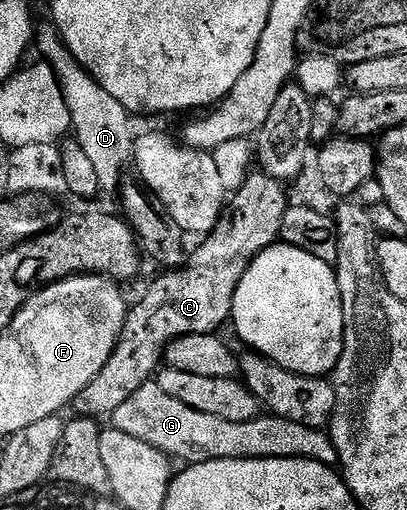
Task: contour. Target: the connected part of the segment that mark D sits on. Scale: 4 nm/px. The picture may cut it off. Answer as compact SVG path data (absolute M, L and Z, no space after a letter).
M46 23L42 29L40 26L36 30L35 49L45 56L42 57L44 64L51 66L59 79L63 97L70 109L75 140L91 158L91 164L95 166L95 171L99 174L102 190L108 191L113 188L116 190L122 184L121 176L124 175L125 168L128 165L130 168L135 161L134 118L129 110L123 107L123 103L119 103L119 99L107 95L107 91L103 91L101 84L75 60L71 51L65 46L65 40L52 24Z

